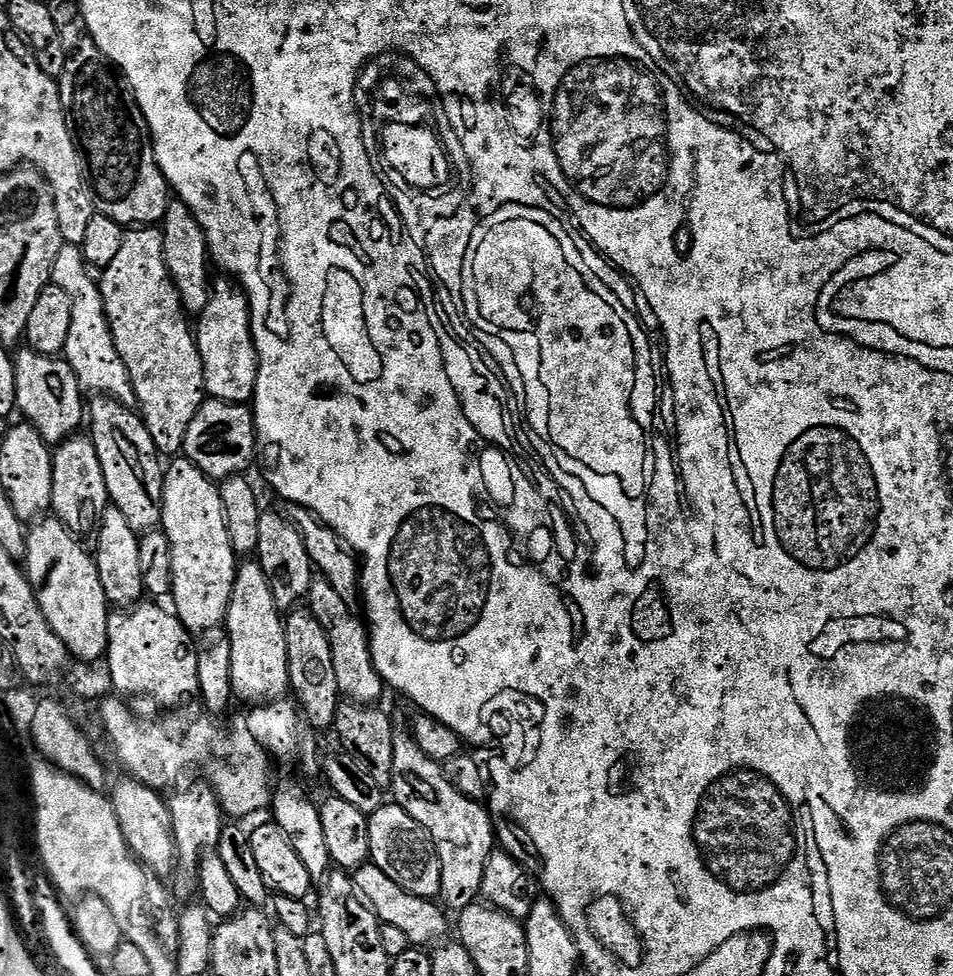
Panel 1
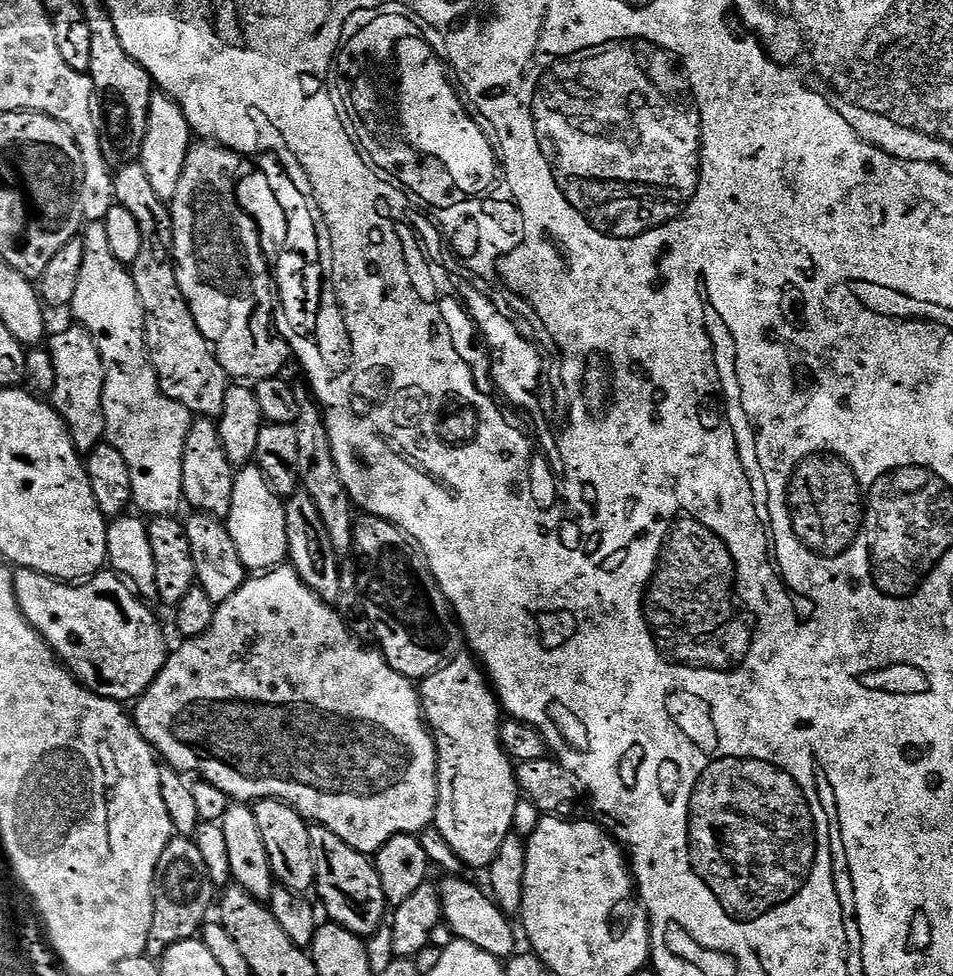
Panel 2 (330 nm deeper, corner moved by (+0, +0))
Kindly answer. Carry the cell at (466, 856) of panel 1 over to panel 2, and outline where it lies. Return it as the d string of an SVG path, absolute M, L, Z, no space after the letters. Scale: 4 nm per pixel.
M463 654L454 658L448 666L419 681L420 708L424 712L424 722L436 744L436 799L435 831L446 838L450 849L469 869L486 870L494 862L502 842L513 835L514 810L522 799L520 787L516 785L514 761L504 749L500 739L502 709L495 691L475 656Z

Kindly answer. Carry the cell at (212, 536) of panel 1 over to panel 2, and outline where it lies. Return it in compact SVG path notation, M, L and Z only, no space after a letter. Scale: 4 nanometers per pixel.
M196 418L192 421L192 429L186 438L186 450L182 454L182 486L187 507L206 516L227 517L234 490L234 465L226 458L219 427L211 419Z

